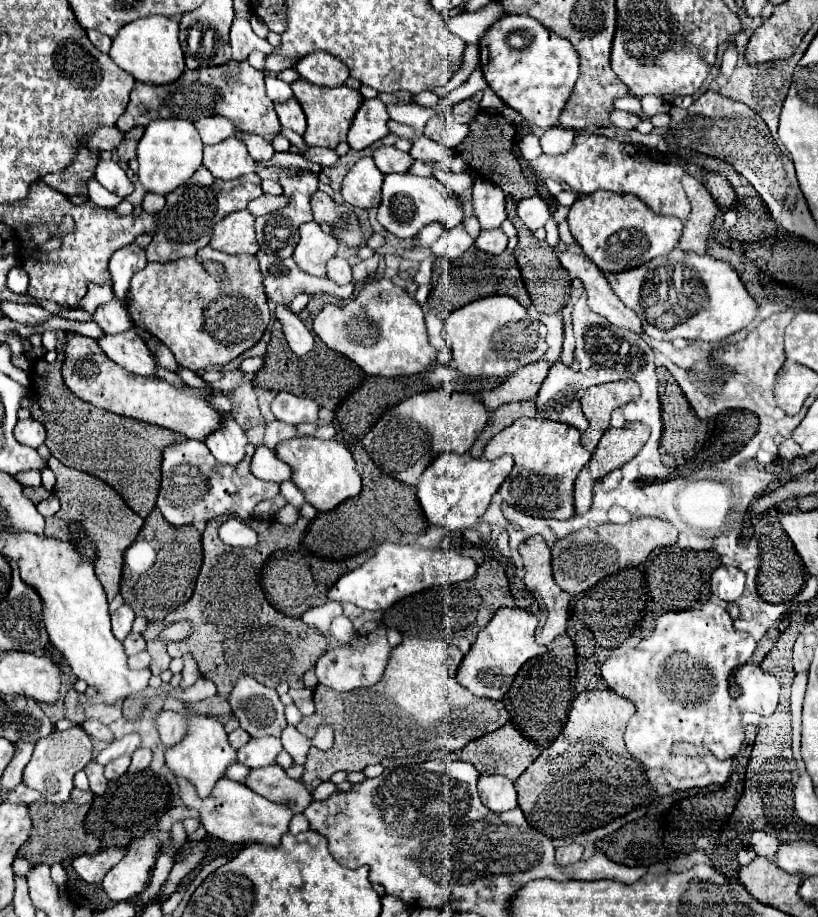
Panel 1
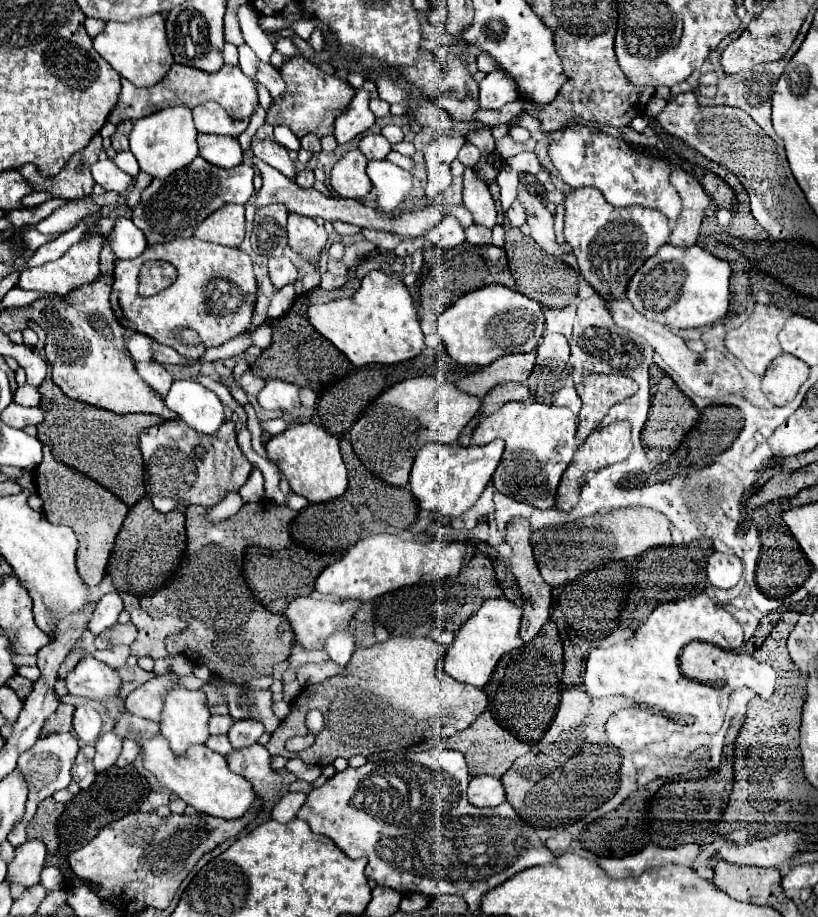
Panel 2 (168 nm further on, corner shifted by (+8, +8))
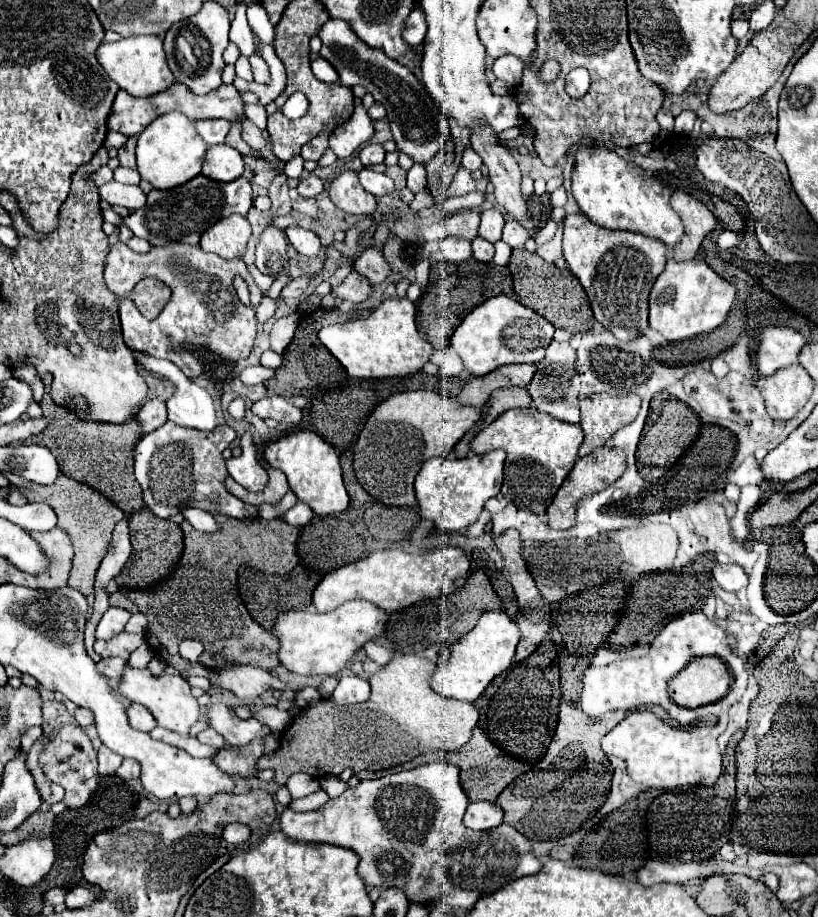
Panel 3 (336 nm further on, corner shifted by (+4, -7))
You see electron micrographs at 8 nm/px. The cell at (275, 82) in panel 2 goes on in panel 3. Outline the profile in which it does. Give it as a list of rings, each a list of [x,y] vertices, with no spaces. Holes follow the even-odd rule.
[[[258,53],[250,55],[250,65],[252,65],[252,73],[254,73],[254,81],[256,83],[268,83],[270,81],[268,65],[266,65],[266,61]]]

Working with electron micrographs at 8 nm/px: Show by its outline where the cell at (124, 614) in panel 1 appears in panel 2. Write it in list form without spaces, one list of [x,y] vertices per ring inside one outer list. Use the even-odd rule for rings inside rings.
[[[110,592],[106,594],[98,604],[96,604],[96,610],[94,610],[94,616],[88,624],[88,628],[94,632],[94,634],[100,634],[104,630],[108,630],[110,626],[114,626],[118,622],[118,614],[122,612],[122,600],[120,600],[120,594],[118,592]]]

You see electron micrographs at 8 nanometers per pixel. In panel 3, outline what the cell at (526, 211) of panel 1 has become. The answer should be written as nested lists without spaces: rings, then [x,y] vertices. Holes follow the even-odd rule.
[[[508,219],[506,227],[504,227],[502,241],[508,243],[512,249],[524,247],[524,243],[528,241],[528,231],[524,231],[524,227],[520,223],[516,223],[516,219]]]

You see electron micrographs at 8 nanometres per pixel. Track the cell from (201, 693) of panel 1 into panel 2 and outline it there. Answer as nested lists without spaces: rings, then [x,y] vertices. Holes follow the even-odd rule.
[[[210,680],[210,684],[214,684],[220,690],[220,694],[226,698],[230,716],[234,720],[260,720],[268,734],[272,734],[278,728],[280,720],[272,712],[272,692],[270,690],[252,690],[240,684],[220,686],[214,680]]]

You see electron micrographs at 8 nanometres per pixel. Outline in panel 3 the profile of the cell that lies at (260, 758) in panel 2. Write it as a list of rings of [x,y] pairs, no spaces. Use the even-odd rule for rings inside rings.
[[[264,727],[264,739],[256,739],[256,743],[248,743],[244,747],[222,747],[212,761],[224,773],[238,773],[238,775],[256,775],[256,759],[264,753],[264,741],[272,731]]]

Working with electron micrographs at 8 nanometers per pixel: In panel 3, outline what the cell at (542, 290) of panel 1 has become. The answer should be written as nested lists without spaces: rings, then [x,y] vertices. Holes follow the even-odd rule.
[[[514,249],[508,267],[514,279],[516,299],[522,305],[540,313],[556,329],[564,329],[568,333],[584,333],[594,327],[594,315],[592,315],[592,309],[588,307],[588,297],[584,289],[578,285],[578,279],[572,279],[570,271],[560,271],[558,267],[552,267],[552,263],[546,263],[542,257],[526,249]]]

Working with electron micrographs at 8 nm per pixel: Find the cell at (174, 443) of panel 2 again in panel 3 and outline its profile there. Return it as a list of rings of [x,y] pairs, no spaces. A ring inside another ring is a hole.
[[[166,421],[166,425],[162,425],[160,429],[142,437],[134,449],[134,473],[136,473],[136,481],[142,487],[144,505],[152,513],[156,513],[156,517],[162,517],[162,519],[170,519],[186,507],[198,507],[204,511],[218,511],[218,513],[224,513],[224,515],[230,515],[236,519],[258,517],[258,507],[246,505],[244,501],[230,495],[224,487],[224,479],[228,477],[228,471],[226,471],[226,463],[222,459],[222,451],[232,443],[234,437],[236,437],[236,431],[230,429],[228,425],[218,425],[216,431],[206,433],[206,431],[192,431],[188,427],[180,427],[172,421]]]

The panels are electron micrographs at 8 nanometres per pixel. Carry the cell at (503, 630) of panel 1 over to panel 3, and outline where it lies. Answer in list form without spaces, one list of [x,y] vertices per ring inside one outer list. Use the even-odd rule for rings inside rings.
[[[504,611],[482,613],[476,627],[450,647],[452,653],[448,663],[440,665],[434,677],[430,679],[432,689],[450,699],[460,699],[470,703],[476,701],[482,695],[482,691],[490,685],[490,681],[514,663],[518,639],[520,639],[518,625]]]

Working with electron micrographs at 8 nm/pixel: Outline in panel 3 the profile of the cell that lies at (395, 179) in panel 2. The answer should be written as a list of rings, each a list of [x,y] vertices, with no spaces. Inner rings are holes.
[[[362,169],[362,171],[358,173],[358,179],[360,179],[362,187],[368,189],[368,191],[370,191],[372,195],[376,195],[376,197],[388,195],[388,193],[394,191],[394,181],[392,181],[388,175],[376,173],[376,171],[372,171],[372,169]]]

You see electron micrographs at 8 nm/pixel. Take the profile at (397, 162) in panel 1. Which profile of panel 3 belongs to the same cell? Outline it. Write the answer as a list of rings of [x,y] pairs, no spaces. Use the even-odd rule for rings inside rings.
[[[368,143],[360,153],[358,153],[360,161],[364,165],[378,165],[378,163],[384,163],[384,149],[382,145],[376,145],[376,143]]]

